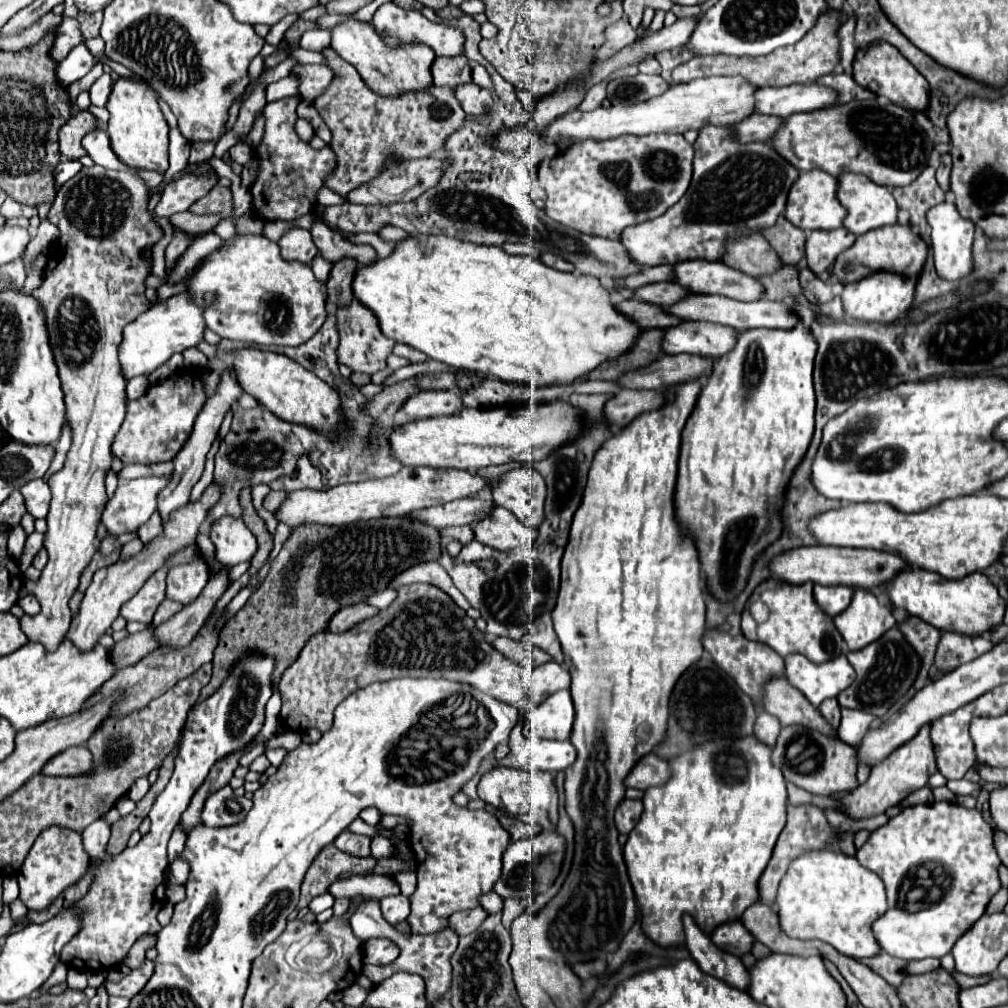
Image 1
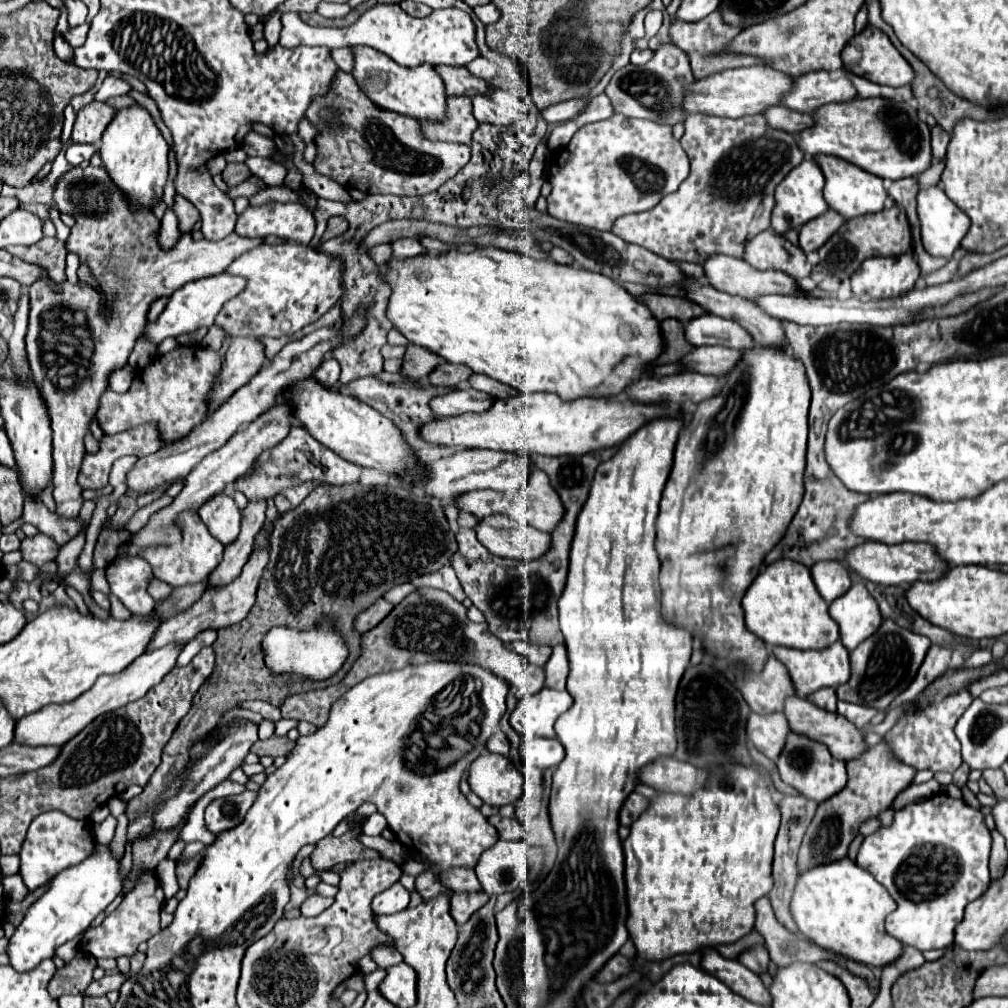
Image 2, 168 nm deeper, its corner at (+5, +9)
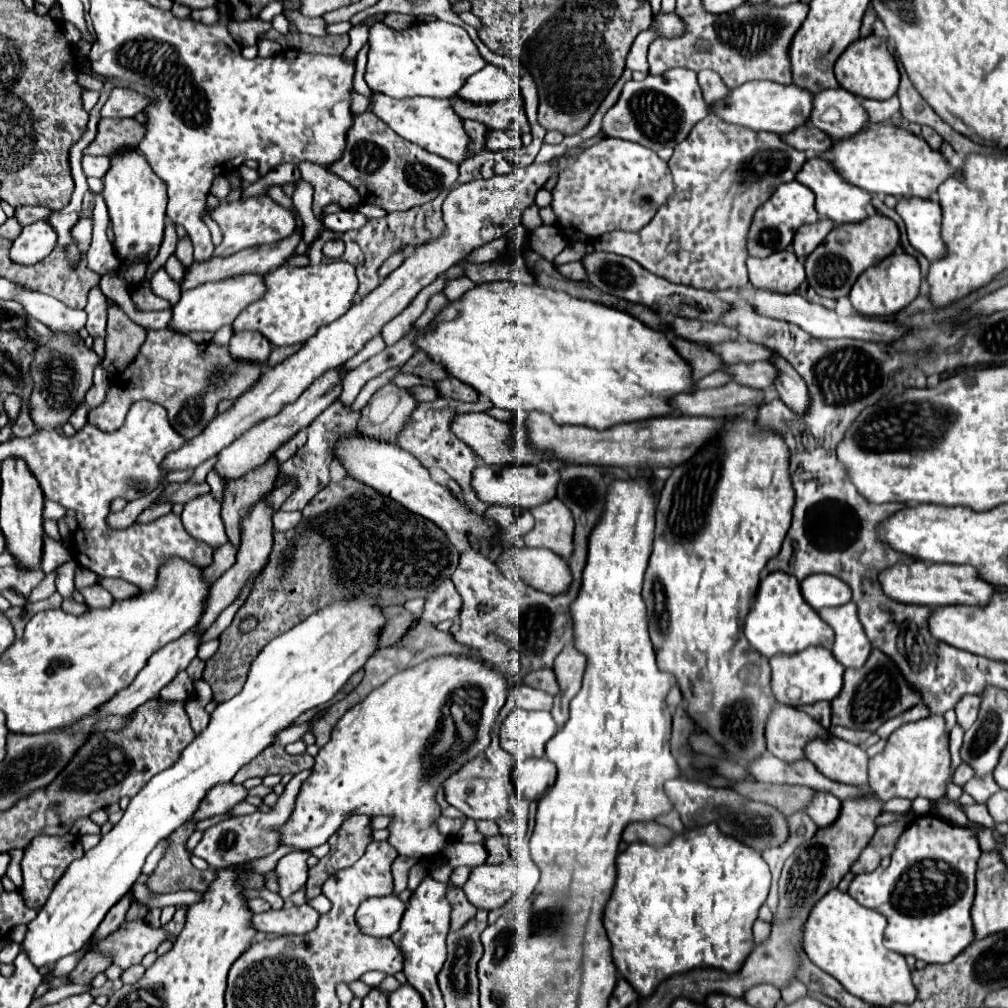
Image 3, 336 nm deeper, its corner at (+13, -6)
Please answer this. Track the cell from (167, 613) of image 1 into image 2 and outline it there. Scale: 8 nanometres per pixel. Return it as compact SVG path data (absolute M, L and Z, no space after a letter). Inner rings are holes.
M153 579L151 585L149 585L149 593L151 593L151 597L153 597L155 601L167 599L167 597L171 595L171 591L173 591L173 587L167 585L167 583L163 583L163 581L159 581L159 579Z

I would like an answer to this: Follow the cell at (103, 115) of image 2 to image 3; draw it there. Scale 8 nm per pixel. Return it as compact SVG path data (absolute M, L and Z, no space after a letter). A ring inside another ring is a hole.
M103 118L99 122L97 138L85 150L85 154L113 156L119 150L135 150L143 140L145 132L145 124L139 124L135 118Z

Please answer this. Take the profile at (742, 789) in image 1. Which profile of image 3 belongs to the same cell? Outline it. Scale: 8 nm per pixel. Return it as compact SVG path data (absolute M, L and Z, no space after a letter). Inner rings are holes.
M707 824L705 828L695 828L695 830L685 830L683 836L675 834L675 838L667 844L667 846L649 846L649 844L631 844L625 852L621 852L617 856L617 878L615 878L615 886L611 890L611 896L603 908L603 926L607 930L607 938L611 942L611 952L613 952L613 964L617 968L617 972L635 988L635 992L639 992L641 998L651 996L655 992L655 988L671 978L673 974L683 974L695 968L717 968L723 970L727 974L739 972L743 962L749 956L749 950L753 950L755 942L753 942L753 922L757 920L757 912L759 908L765 904L767 892L769 892L769 884L771 884L771 874L769 868L765 864L765 860L761 858L761 854L753 852L753 848L741 844L739 840L731 840L731 836L721 834L721 830L715 824Z

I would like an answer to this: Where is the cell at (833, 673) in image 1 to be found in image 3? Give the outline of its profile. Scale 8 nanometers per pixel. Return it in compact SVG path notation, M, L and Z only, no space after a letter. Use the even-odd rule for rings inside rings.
M809 646L801 652L791 654L775 654L771 660L773 670L773 692L781 704L787 706L803 706L819 700L833 700L843 686L843 666L833 658L831 650L821 646Z

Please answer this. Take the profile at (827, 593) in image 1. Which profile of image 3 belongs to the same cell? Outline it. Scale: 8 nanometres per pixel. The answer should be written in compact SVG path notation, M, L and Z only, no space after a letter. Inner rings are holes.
M813 574L805 578L801 582L801 594L815 610L825 606L841 606L851 600L849 586L829 574Z

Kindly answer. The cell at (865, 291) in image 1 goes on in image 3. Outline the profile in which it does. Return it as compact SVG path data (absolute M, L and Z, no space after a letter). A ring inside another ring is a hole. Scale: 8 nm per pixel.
M895 252L895 254L887 256L885 260L881 260L881 264L865 270L857 278L857 284L853 284L849 300L855 306L855 310L867 318L891 316L891 314L897 314L899 310L903 310L905 306L909 306L917 298L921 280L923 278L921 278L915 256L909 256L905 252Z

